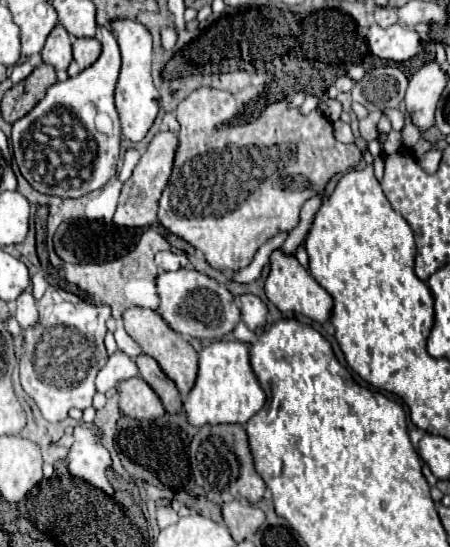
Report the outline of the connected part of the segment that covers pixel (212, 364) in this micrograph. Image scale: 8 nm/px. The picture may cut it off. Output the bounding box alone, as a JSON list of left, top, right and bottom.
[182,341,266,427]

